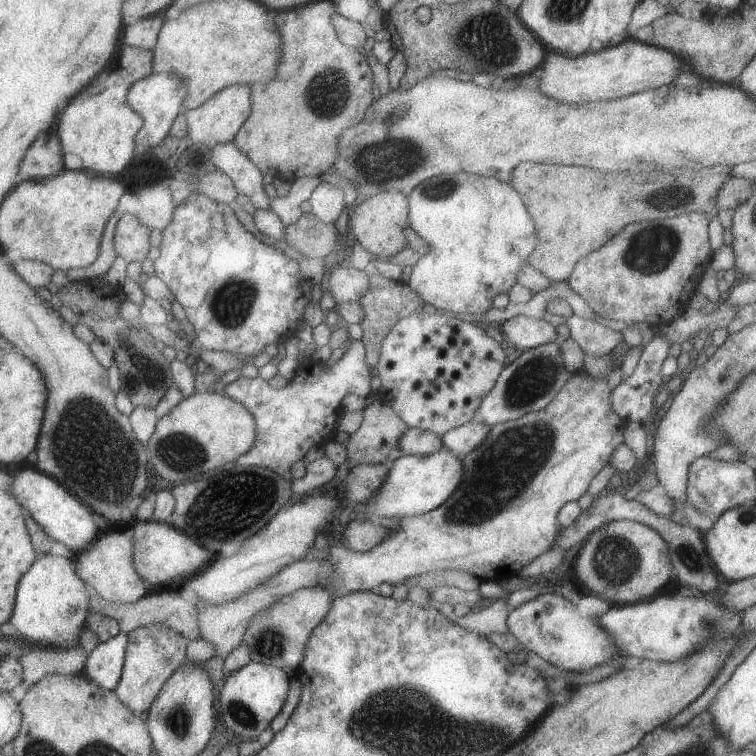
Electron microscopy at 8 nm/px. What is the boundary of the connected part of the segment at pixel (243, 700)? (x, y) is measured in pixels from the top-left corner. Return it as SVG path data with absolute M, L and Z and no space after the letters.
M252 662L220 684L219 705L227 726L234 731L239 740L258 740L264 730L273 727L274 720L286 708L291 692L292 676L286 670L268 664Z

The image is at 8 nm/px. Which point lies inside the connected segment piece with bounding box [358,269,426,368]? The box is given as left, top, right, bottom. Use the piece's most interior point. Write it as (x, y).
(388, 301)

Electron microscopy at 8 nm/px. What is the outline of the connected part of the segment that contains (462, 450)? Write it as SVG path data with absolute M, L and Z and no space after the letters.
M468 422L459 428L454 428L446 432L442 438L443 448L448 448L452 454L456 454L458 458L464 458L474 448L478 448L484 440L486 434L491 430L480 422Z

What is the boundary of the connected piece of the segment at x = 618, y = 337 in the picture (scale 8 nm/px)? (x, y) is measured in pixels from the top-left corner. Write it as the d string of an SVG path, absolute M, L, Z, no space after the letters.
M573 315L567 319L571 338L574 339L585 354L590 356L606 356L624 341L624 334L612 328L602 326L598 322L586 320Z

